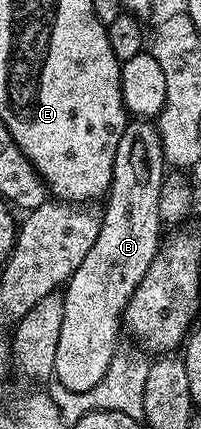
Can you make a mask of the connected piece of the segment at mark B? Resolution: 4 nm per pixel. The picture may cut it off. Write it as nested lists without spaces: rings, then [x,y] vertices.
[[[149,118],[130,119],[115,150],[113,177],[107,193],[109,202],[103,207],[99,238],[87,250],[87,258],[83,258],[63,292],[63,330],[59,330],[53,376],[69,394],[94,388],[99,378],[107,374],[111,358],[119,351],[117,335],[123,332],[125,308],[163,243],[159,196],[166,173],[158,125]]]

